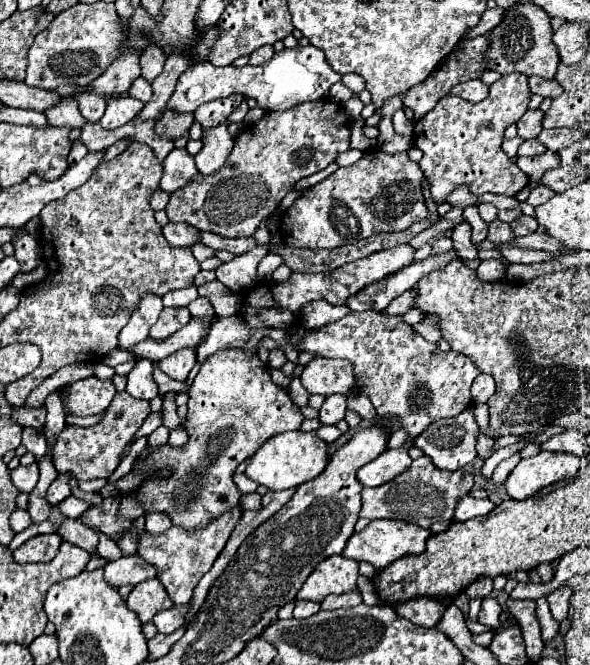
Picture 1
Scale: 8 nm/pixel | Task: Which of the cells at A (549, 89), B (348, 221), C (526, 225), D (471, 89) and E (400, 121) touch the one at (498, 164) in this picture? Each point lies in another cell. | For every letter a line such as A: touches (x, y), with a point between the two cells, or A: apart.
A: touches (528, 85)
B: touches (422, 171)
C: apart
D: touches (469, 100)
E: touches (412, 129)

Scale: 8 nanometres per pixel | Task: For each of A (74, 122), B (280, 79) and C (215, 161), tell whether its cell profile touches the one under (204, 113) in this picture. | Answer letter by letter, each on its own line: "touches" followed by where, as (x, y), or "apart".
A: apart
B: touches (218, 98)
C: touches (215, 126)

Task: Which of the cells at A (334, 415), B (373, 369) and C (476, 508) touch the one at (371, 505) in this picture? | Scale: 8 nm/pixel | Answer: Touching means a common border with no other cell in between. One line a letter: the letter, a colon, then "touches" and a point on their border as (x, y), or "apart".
A: apart
B: touches (390, 480)
C: touches (458, 504)

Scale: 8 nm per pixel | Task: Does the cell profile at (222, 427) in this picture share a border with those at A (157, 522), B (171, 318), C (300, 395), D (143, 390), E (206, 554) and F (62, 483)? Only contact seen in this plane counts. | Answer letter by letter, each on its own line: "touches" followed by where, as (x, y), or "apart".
A: touches (162, 512)
B: apart
C: touches (292, 400)
D: apart
E: touches (207, 524)
F: apart

